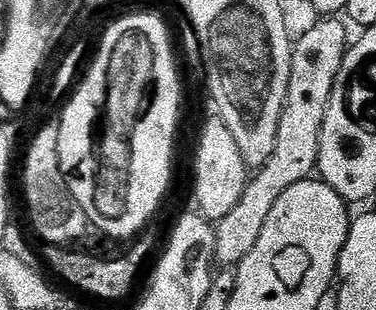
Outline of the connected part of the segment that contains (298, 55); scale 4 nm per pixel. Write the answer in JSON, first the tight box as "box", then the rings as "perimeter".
{"box":[215,18,350,266],"perimeter":[[[320,18],[313,28],[308,28],[295,41],[292,50],[292,70],[290,72],[290,90],[286,96],[286,106],[282,110],[282,118],[278,122],[278,134],[274,142],[274,154],[249,179],[244,187],[240,204],[230,210],[215,225],[216,260],[224,266],[236,266],[258,242],[258,234],[262,234],[262,226],[266,226],[266,218],[270,218],[270,210],[274,210],[274,202],[282,198],[290,186],[309,179],[317,171],[318,150],[322,122],[326,118],[326,110],[330,106],[330,94],[334,90],[334,82],[338,78],[338,70],[342,70],[344,55],[350,47],[348,32],[344,29],[345,21],[340,18]]]}

